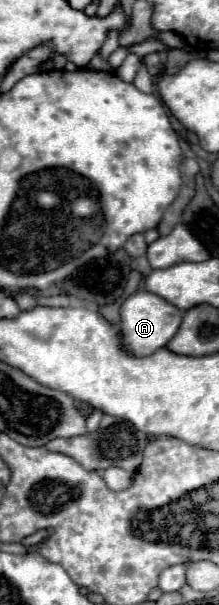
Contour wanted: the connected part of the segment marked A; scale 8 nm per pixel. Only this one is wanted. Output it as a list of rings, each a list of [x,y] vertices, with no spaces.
[[[150,291],[134,293],[132,297],[128,297],[124,301],[124,305],[120,309],[120,317],[122,317],[120,333],[122,333],[122,339],[124,339],[124,347],[136,357],[152,355],[160,347],[168,345],[168,341],[176,335],[176,331],[182,323],[182,315],[184,313],[178,307],[174,307],[172,303],[168,303],[160,295],[154,295]]]

